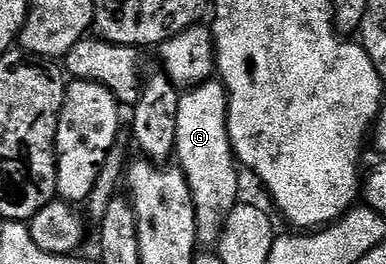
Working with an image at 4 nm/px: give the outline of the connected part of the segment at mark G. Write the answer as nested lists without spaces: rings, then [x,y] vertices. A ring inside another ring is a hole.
[[[217,80],[188,89],[179,99],[177,112],[177,144],[175,158],[186,176],[194,200],[196,241],[205,248],[214,247],[224,230],[230,212],[240,201],[237,159],[227,134],[227,91]]]

